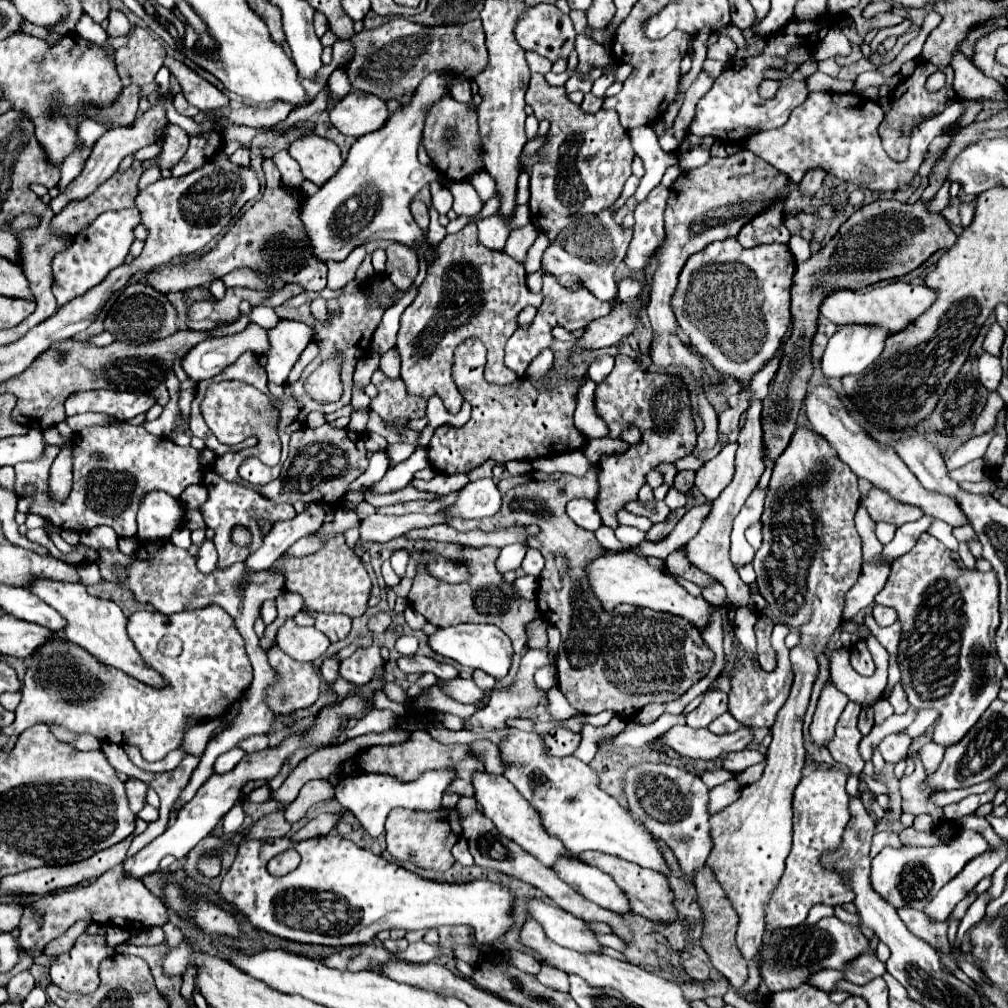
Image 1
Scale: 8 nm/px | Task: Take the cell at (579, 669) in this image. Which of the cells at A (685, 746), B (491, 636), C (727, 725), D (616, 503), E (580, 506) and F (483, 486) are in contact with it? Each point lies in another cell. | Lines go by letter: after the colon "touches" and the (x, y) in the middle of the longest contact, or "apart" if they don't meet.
A: apart
B: apart
C: apart
D: touches (597, 482)
E: touches (572, 519)
F: touches (487, 515)

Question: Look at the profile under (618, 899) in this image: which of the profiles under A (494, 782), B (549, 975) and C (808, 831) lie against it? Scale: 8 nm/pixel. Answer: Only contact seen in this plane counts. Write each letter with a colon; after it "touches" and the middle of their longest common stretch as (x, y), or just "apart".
A: touches (561, 856)
B: apart
C: apart

